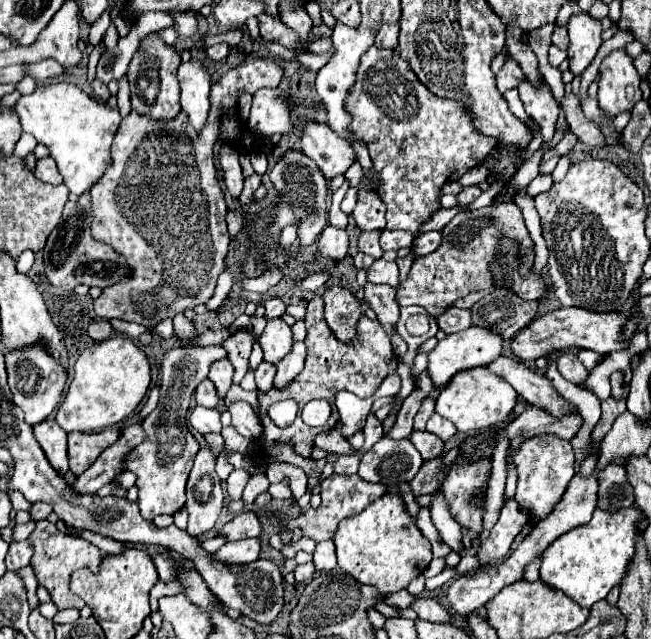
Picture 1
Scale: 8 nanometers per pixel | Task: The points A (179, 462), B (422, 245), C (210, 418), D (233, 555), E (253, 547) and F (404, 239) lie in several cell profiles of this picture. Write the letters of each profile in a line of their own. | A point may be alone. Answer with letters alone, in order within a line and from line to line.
A
B
C
D E
F

